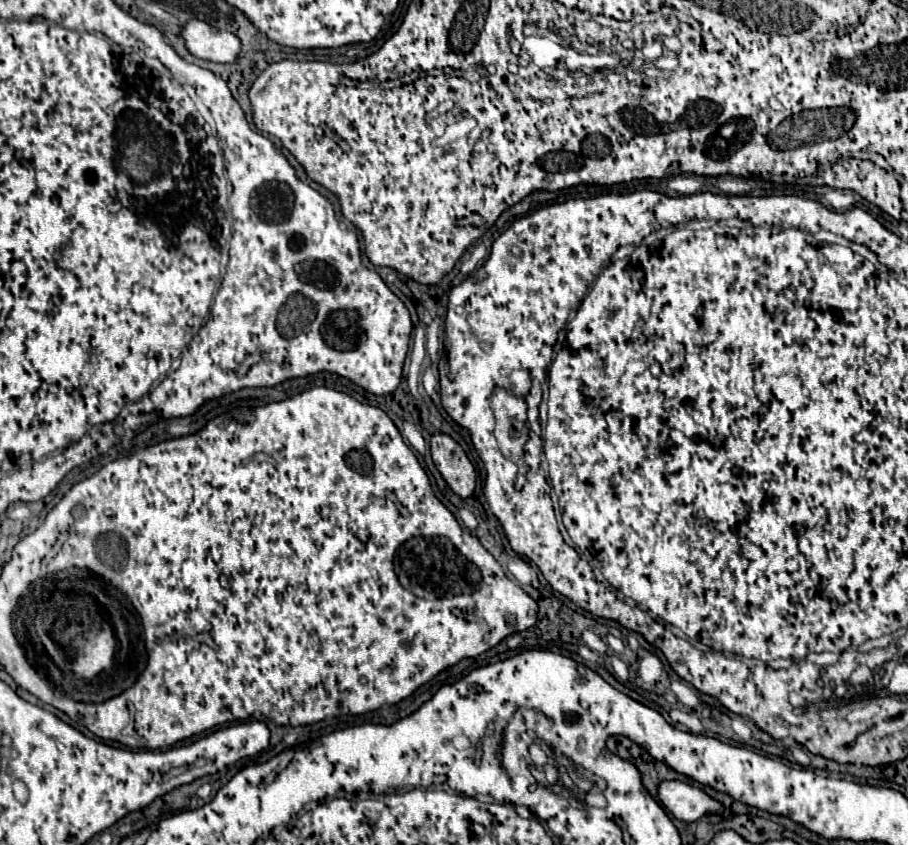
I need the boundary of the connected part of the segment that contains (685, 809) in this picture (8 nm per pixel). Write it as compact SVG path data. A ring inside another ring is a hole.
M663 781L657 791L659 801L669 809L669 813L681 821L697 821L705 813L721 813L723 805L703 793L699 787L681 781Z

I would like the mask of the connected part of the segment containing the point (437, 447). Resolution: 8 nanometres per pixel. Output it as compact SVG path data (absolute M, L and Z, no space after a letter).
M435 433L431 437L431 457L447 485L459 497L465 499L474 493L477 472L467 459L465 451L449 435Z

